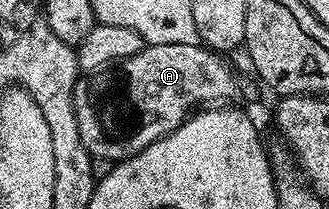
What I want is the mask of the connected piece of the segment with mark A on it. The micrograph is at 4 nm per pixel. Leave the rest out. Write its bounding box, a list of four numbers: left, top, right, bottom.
[74,44,236,163]

